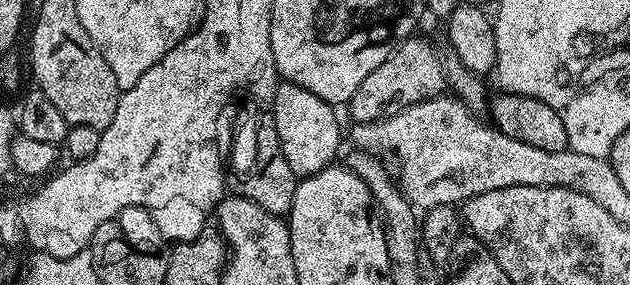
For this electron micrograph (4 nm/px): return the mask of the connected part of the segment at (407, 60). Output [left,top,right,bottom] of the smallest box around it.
[347,36,447,123]

